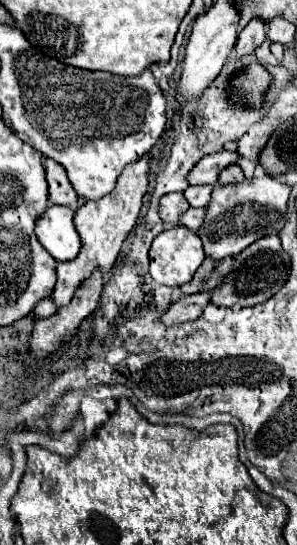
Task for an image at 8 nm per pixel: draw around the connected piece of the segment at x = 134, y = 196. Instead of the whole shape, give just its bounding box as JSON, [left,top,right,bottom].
[52,154,150,308]

